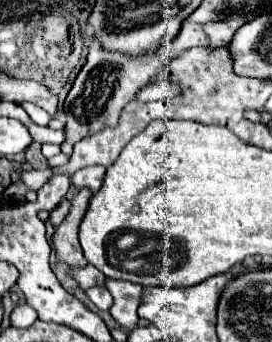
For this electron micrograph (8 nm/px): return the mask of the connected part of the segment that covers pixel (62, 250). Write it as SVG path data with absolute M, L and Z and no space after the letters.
M79 189L79 193L71 199L71 209L65 217L65 221L57 227L53 241L55 241L55 251L57 257L67 263L69 267L85 267L87 259L83 257L79 239L77 239L77 231L79 231L79 223L89 207L89 199L91 199L91 191L89 189Z

